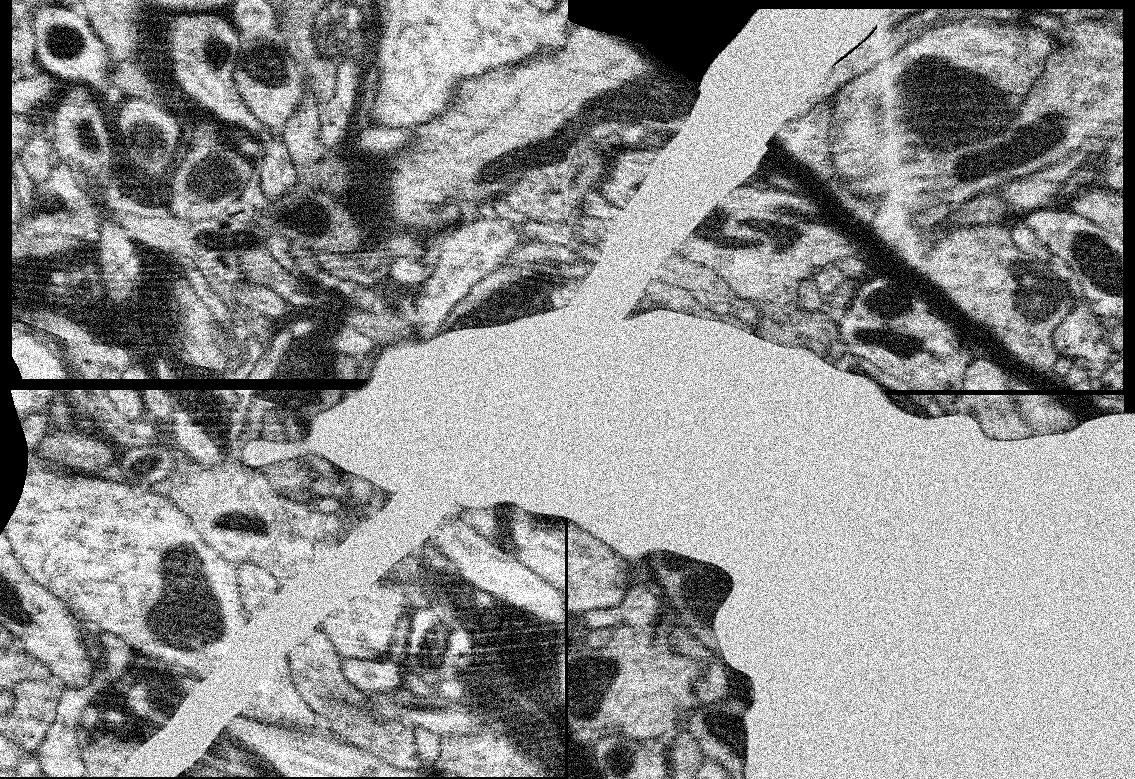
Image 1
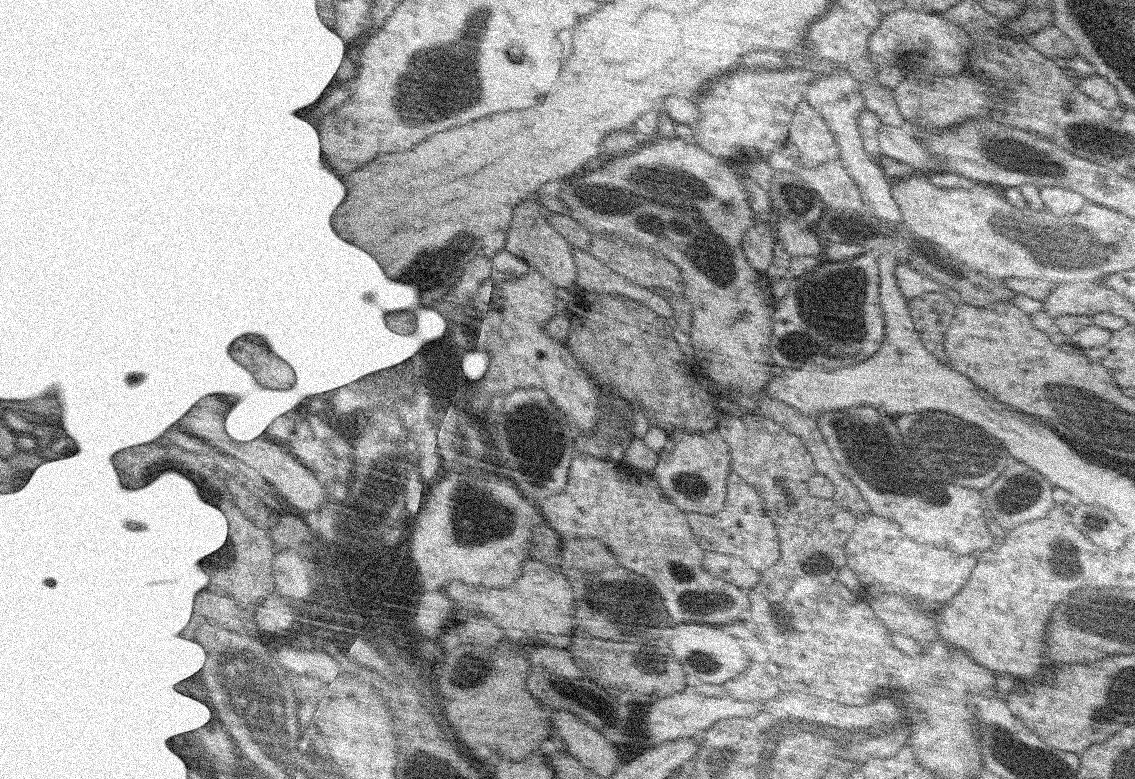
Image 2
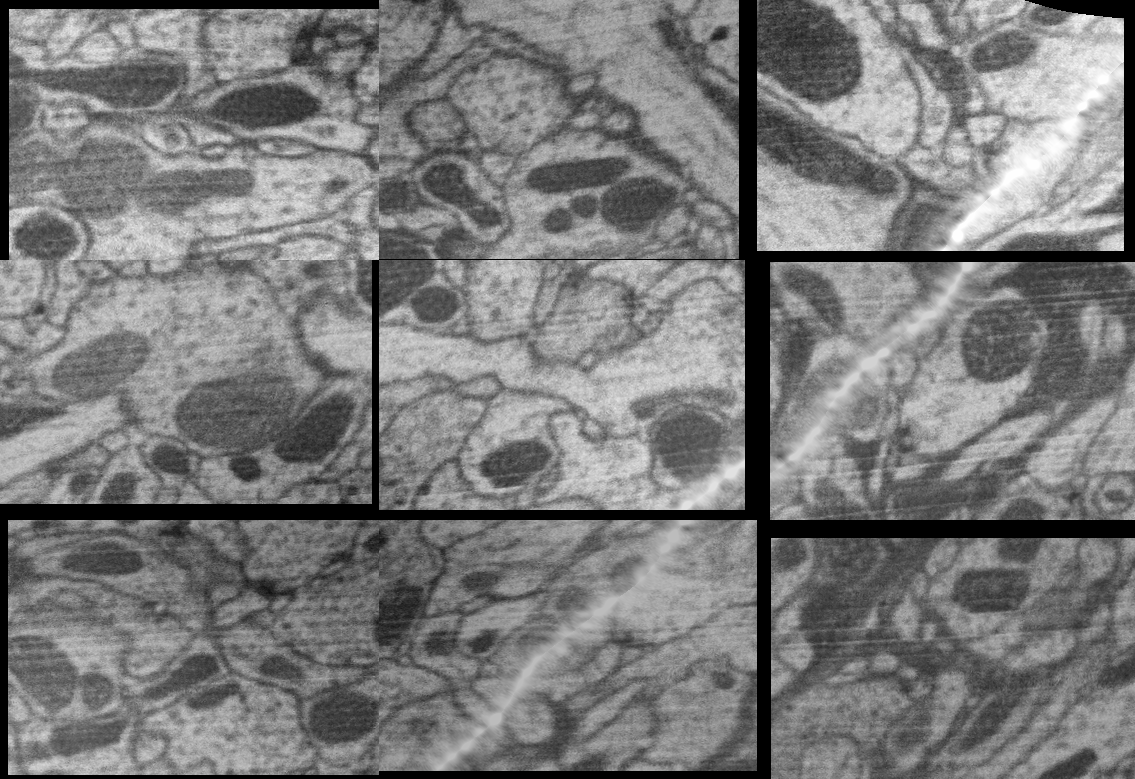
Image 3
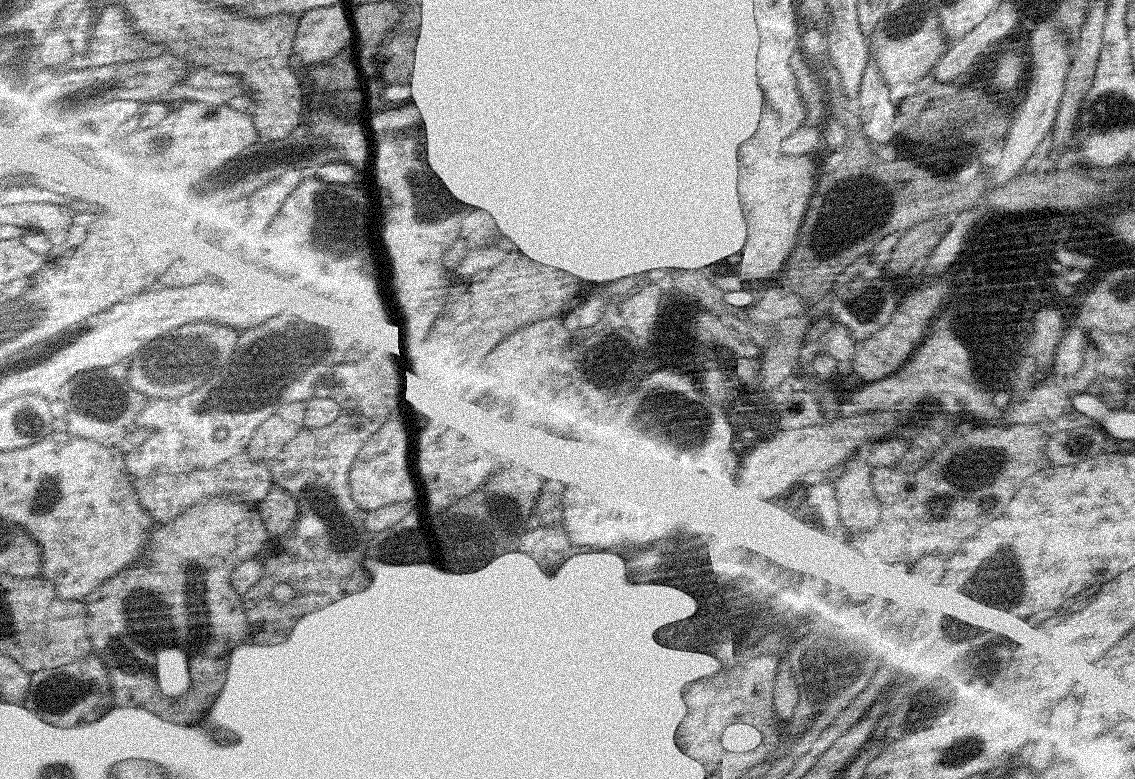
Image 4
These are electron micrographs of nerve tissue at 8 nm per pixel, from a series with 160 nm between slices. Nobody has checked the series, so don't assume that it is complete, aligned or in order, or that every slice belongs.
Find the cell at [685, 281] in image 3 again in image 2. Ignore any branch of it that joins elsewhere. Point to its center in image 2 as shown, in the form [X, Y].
[533, 239]

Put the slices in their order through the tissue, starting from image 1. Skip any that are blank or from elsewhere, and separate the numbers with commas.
1, 4, 2, 3

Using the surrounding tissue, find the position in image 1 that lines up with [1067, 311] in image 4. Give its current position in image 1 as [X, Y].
[102, 329]

